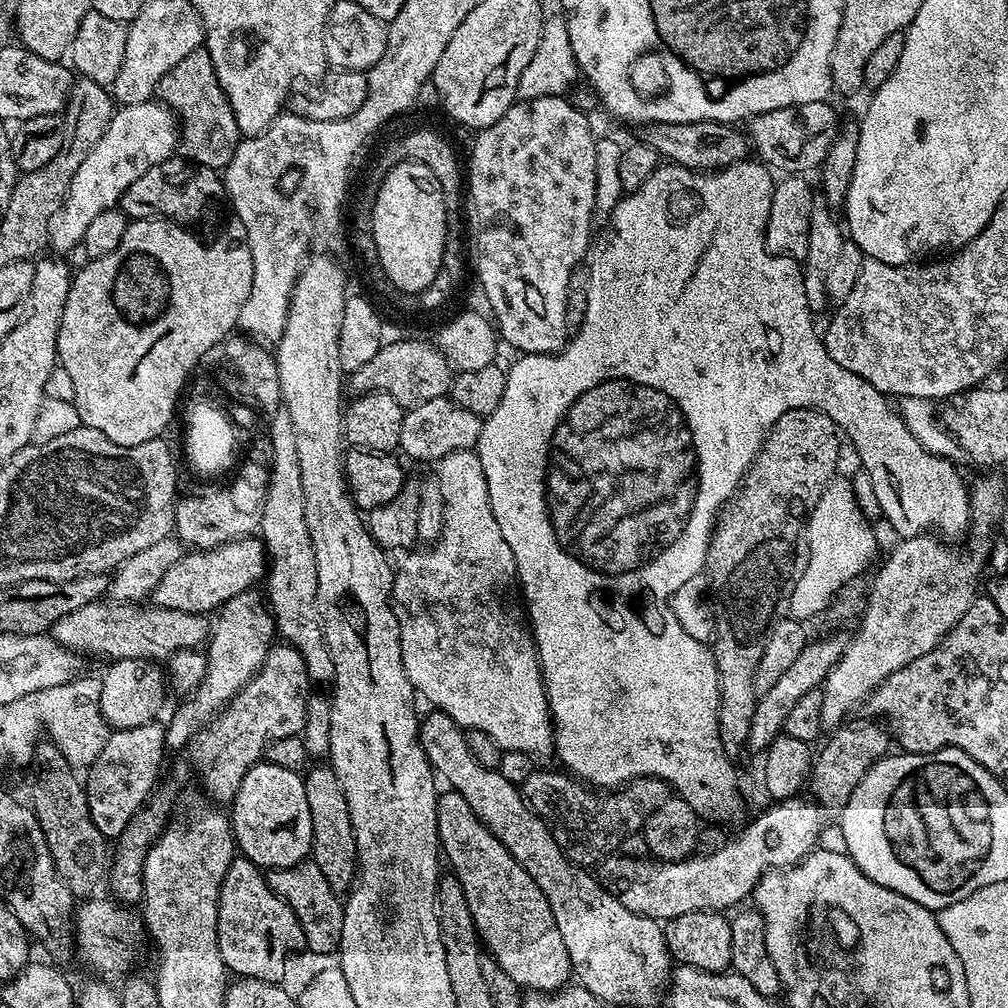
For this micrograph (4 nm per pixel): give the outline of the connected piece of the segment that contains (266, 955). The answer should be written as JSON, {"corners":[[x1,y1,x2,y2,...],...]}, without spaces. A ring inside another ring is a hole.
{"corners":[[243,858,233,860,226,870,226,878,220,887,220,901,218,902,218,950,222,954,222,962,229,973,243,978,249,976,255,980,265,980,271,984,280,984,283,976,288,972,288,959,299,948,305,947,302,926,290,910,285,900,279,900,270,890,267,875,254,862]]}

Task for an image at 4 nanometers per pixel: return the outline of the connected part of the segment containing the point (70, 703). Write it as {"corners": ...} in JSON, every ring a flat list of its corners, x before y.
{"corners":[[84,676,66,681,58,690,48,688,39,693,38,700,44,703,44,708,52,712,52,716,43,717,42,724,48,727,51,743,60,748,63,763,73,770,87,770,98,758,102,746,106,746,110,727,103,719,102,710,99,706,101,681,95,676]]}

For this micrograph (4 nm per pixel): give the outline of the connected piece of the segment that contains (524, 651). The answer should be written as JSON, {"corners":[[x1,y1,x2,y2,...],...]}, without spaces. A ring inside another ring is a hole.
{"corners":[[467,448,458,450,443,456,438,462,438,479,442,490,442,502,444,503,444,521,442,522,442,534,435,542,425,550,416,552,412,550,401,562,400,568,395,569,392,577,392,609,400,623,400,641,402,642,402,666,406,666,406,678,410,678,412,689,421,697,424,696,432,703,433,709,450,714,454,722,467,730,477,728,482,734,490,734,494,742,504,752,520,752,529,758,535,756,549,756,554,752,554,729,552,727,552,711,546,698,544,689,544,670,540,667,540,657,536,650,536,637,532,635,530,621,522,607,522,593,516,579,516,563,514,554,510,551,510,545,506,538,502,538,502,530,498,521,494,518,494,510,490,510,490,494,486,490,486,474,482,474,482,462,475,450]]}

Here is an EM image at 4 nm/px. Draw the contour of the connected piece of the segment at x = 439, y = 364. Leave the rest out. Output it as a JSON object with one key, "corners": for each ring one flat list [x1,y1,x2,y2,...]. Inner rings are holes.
{"corners":[[396,340,381,344,378,354,366,362,358,371,347,377,346,384,353,388,353,393,385,392,398,401,400,407,407,410,418,406,422,402,430,402,439,396,448,396,454,379,454,369,448,359,442,355,435,343,427,344,424,340]]}

